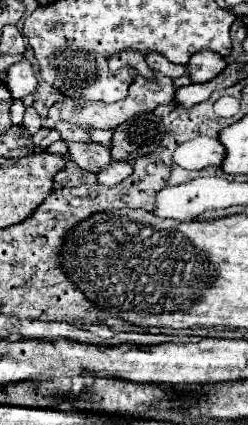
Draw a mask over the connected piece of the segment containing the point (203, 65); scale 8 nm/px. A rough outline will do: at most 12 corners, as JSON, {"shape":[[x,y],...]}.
{"shape":[[200,51],[188,61],[192,83],[206,83],[226,67],[226,59]]}

